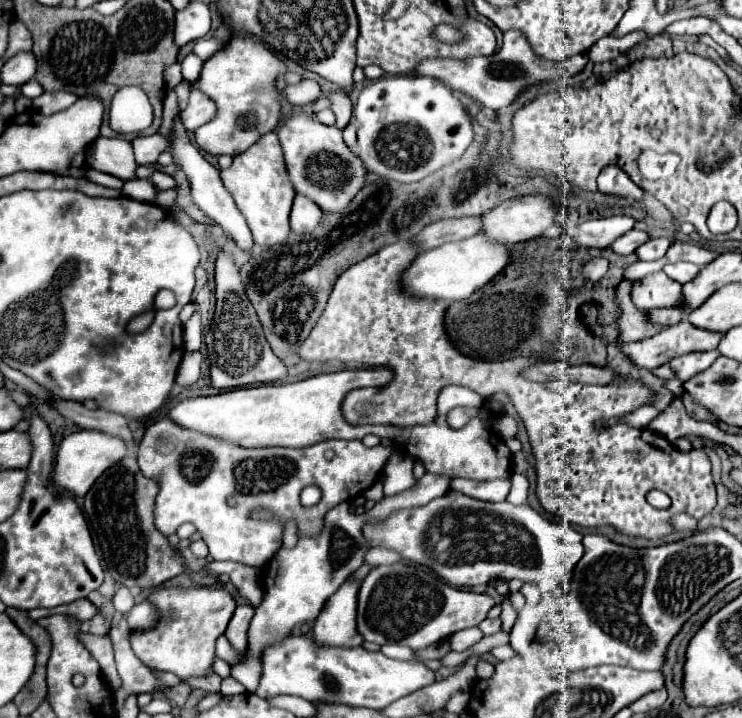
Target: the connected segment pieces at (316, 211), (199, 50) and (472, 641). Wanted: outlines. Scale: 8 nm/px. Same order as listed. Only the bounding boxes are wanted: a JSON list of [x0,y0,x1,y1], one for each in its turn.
[[290,195,322,233],[194,39,224,61],[450,627,484,651]]

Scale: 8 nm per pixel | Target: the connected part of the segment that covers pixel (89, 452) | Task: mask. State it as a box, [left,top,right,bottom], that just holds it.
[52,431,126,497]

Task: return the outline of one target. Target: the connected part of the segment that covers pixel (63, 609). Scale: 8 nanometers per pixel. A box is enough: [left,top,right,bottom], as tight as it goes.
[57,599,98,621]

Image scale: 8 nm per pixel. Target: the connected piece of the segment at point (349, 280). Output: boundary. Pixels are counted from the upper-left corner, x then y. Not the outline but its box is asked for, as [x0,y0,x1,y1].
[298,241,716,539]

